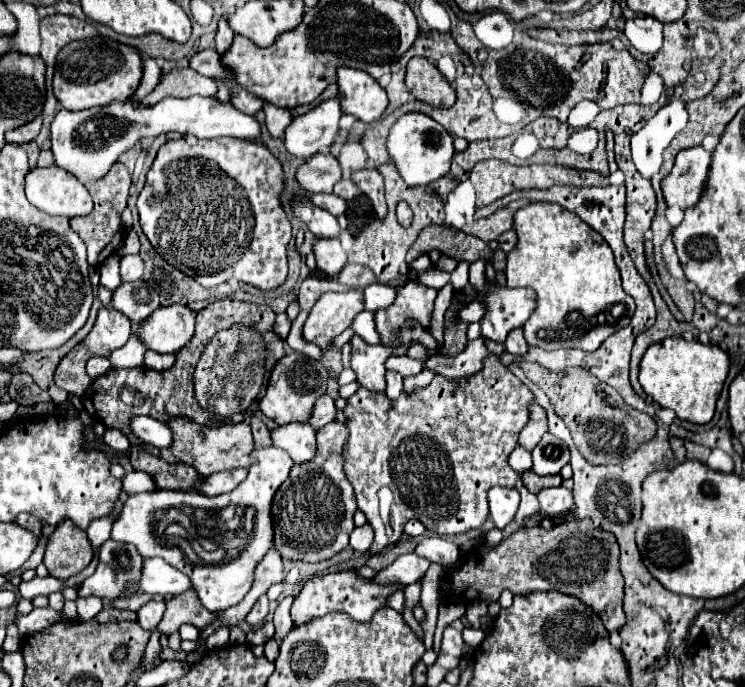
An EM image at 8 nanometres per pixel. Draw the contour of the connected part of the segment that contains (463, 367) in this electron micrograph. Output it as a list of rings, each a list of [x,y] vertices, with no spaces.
[[[477,338],[473,342],[467,344],[467,348],[455,356],[455,358],[449,358],[449,356],[431,356],[425,364],[425,368],[431,368],[433,372],[445,376],[445,378],[463,378],[463,376],[471,376],[473,372],[479,372],[481,370],[481,360],[487,356],[487,348],[483,344],[483,338]]]

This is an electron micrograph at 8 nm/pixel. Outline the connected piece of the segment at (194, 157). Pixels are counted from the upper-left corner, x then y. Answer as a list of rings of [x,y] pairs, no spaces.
[[[183,136],[159,148],[137,198],[137,210],[141,228],[155,252],[199,284],[219,286],[229,278],[237,278],[261,290],[273,290],[287,278],[287,244],[291,240],[291,224],[277,198],[281,190],[281,164],[263,144],[239,138],[203,140]]]

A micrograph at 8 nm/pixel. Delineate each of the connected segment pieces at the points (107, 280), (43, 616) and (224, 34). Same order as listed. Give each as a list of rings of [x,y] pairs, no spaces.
[[[119,254],[109,256],[109,260],[105,260],[105,264],[101,264],[101,284],[109,290],[117,288],[117,284],[121,284],[121,276],[119,276]]]
[[[47,606],[47,608],[33,608],[27,616],[17,616],[13,624],[19,628],[21,636],[27,636],[29,632],[45,628],[45,624],[51,624],[53,620],[65,620],[65,618]]]
[[[221,18],[219,20],[219,30],[217,30],[217,36],[215,36],[215,50],[219,52],[219,54],[225,54],[227,52],[227,48],[229,48],[229,44],[231,44],[231,40],[233,40],[233,30],[229,28],[229,24]]]

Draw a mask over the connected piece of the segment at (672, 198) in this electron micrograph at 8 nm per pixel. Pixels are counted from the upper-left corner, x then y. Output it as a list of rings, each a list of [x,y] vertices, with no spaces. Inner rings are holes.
[[[703,146],[681,150],[675,158],[673,170],[661,180],[661,190],[667,206],[679,206],[681,210],[693,206],[707,180],[711,154]]]

